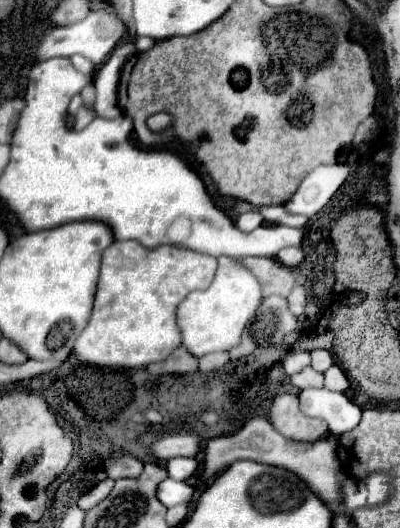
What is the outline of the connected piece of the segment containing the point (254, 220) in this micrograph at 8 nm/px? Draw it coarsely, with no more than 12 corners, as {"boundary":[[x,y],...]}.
{"boundary":[[257,211],[243,213],[237,227],[243,233],[257,229],[263,223]]}

